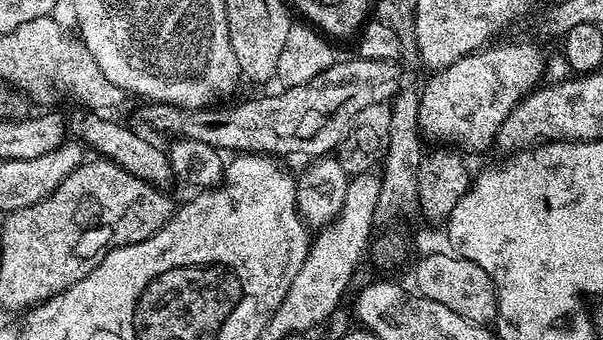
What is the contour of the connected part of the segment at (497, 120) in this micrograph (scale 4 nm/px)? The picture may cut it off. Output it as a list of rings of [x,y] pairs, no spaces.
[[[532,40],[485,46],[450,66],[439,69],[424,92],[419,93],[420,130],[432,142],[451,146],[461,153],[484,152],[493,147],[502,122],[545,75],[546,52]]]

